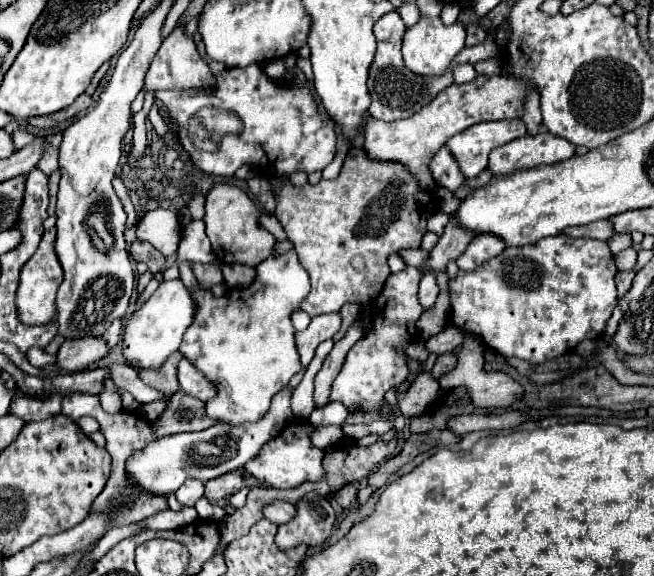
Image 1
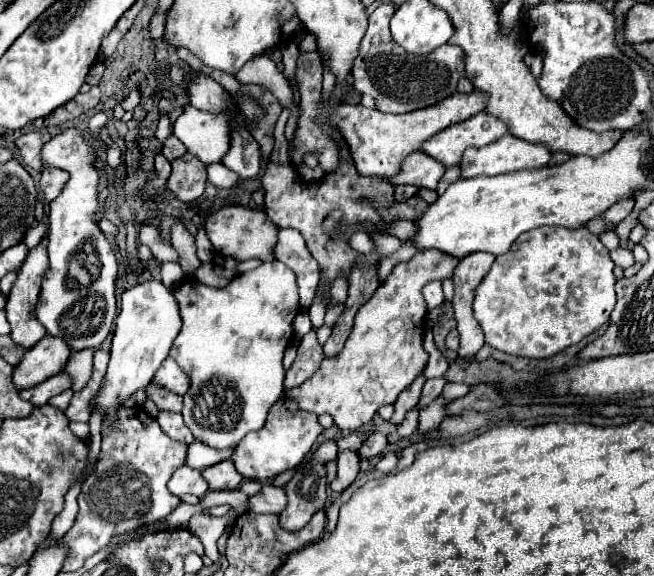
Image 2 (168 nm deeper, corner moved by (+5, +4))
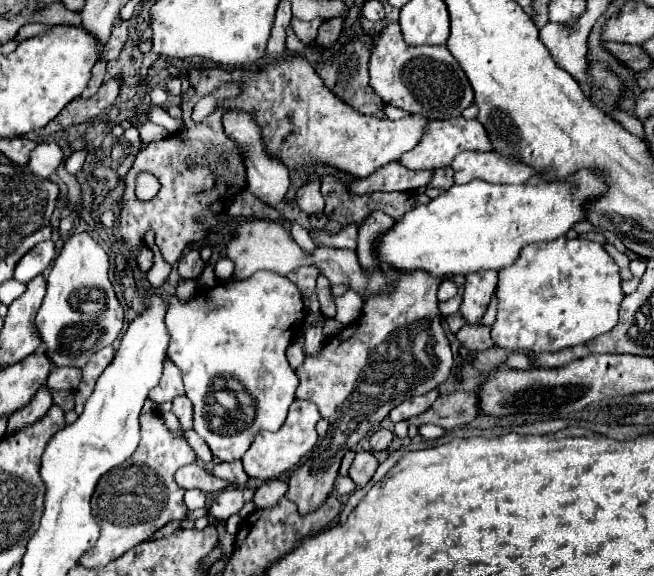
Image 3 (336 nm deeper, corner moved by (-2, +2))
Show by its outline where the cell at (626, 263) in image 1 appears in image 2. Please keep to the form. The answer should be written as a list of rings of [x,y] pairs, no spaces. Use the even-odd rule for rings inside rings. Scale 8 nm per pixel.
[[[615,248],[611,250],[611,260],[621,268],[629,268],[633,264],[633,254],[627,248]]]

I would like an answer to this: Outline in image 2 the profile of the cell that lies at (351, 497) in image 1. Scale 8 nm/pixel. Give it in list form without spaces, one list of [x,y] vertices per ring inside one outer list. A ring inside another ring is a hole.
[[[341,452],[337,458],[337,476],[331,482],[331,488],[335,492],[343,492],[359,474],[359,454],[357,452]]]

